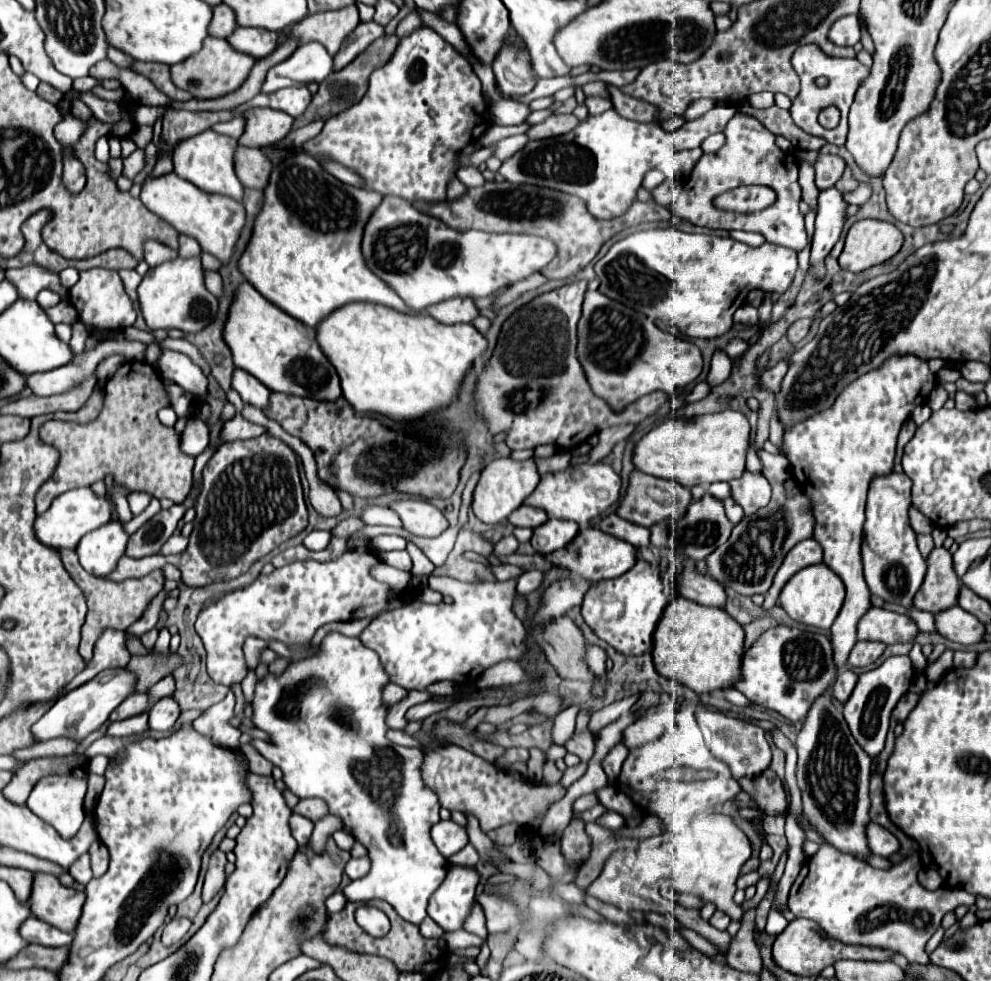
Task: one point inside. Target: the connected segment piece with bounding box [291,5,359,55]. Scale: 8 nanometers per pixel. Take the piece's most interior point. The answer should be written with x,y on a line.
329,28

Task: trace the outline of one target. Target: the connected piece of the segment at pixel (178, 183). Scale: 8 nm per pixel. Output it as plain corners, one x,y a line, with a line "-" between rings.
175,173
147,177
143,181
139,199
149,211
159,215
161,219
167,219
167,223
171,223
171,227
175,227
179,233
197,239
203,251
215,255
219,261
229,261
239,231
245,225
245,209
239,201
227,199
225,195
207,195
205,191
199,191
199,187
195,187
193,183
177,177

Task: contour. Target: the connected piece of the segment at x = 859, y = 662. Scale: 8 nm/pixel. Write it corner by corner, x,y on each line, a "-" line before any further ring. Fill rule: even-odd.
857,641
855,647
849,653
849,663
853,667
867,667
871,663
875,663
883,651
885,651
885,643
877,643
877,641

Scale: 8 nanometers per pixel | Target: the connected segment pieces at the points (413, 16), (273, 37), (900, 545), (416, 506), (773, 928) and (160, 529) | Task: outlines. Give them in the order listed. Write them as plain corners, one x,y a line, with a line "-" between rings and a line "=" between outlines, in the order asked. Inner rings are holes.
413,9
407,17
403,17
403,19
401,19
401,23
397,25
397,35
399,35
399,37
407,37
407,35
409,35
409,31
411,31
411,29
415,29
415,27
425,27
425,23
421,21
421,17
419,17
419,11
417,11
417,9
=
237,27
233,35
227,37
231,47
235,47
241,53
253,55
255,59
263,59
271,55
277,49
277,33
275,31
263,31
263,29
251,29
251,27
=
891,473
887,477
877,477
873,479
869,487
869,497
867,497
867,521
865,521
865,543
863,543
863,567
865,567
865,581
867,587
873,595
881,597
887,603
901,605
907,609
907,615
915,621
919,631
935,633
933,625
933,615
927,611
919,611
913,607
913,595
919,591
923,577
925,577
925,559
921,557
915,541
915,531
909,525
909,511
911,507
911,479
905,473
=
423,499
397,501
391,505
391,509
399,513
403,527
419,537
439,537
449,527
445,515
=
771,911
771,913
769,913
769,919
767,919
765,933
769,933
769,935
779,935
785,927
787,927
785,917
779,915
779,911
=
195,461
193,468
193,484
190,493
181,505
173,505
171,509
161,509
155,517
151,517
131,539
127,541
127,557
147,557
161,549
161,545
175,533
179,519
184,516
189,507
195,503
202,479
202,471
208,461

